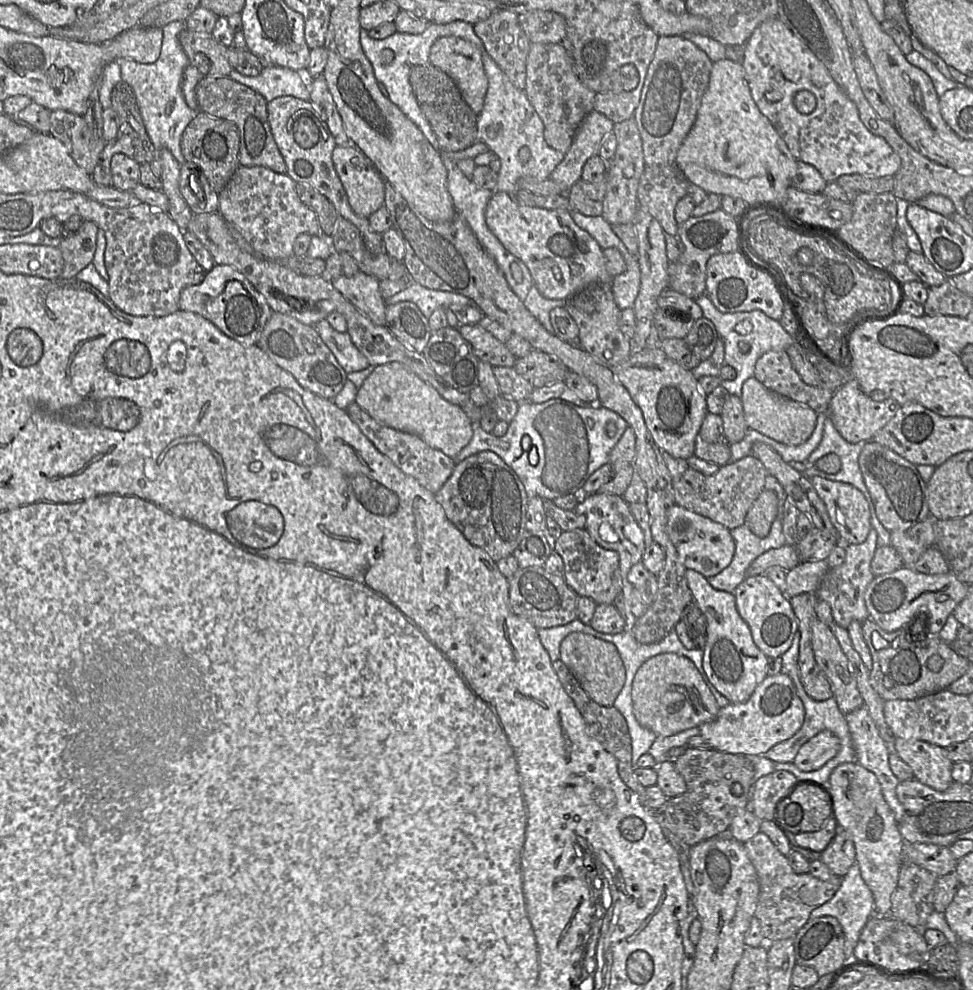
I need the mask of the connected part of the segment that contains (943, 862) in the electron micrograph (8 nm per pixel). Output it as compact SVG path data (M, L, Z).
M905 844L903 860L914 863L937 878L954 872L957 860L949 847L935 844Z

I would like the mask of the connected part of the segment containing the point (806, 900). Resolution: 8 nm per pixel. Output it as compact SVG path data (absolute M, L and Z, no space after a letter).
M759 832L744 843L759 880L759 897L754 917L760 921L767 943L794 938L810 919L811 912L829 901L840 887L842 877L822 881L809 873L797 874L783 855L764 833Z

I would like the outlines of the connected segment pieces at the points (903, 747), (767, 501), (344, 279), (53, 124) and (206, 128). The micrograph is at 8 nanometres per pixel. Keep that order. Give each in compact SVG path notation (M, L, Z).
M895 738L891 751L911 768L914 779L922 784L937 791L944 791L953 784L951 776L953 762L947 758L944 748L924 741L907 741Z
M764 489L749 508L745 524L753 534L766 537L778 516L779 499L775 491Z
M359 271L351 277L341 275L331 281L333 287L376 325L386 326L387 301L382 297L379 280Z
M65 110L51 111L48 133L64 144L80 168L92 174L107 142L88 132L83 116Z
M198 112L185 128L180 143L181 152L185 160L195 165L206 177L210 187L220 193L234 172L240 166L240 132L231 121L213 117L204 112Z

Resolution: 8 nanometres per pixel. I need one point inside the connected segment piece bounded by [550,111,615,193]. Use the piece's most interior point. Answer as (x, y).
(593, 129)

